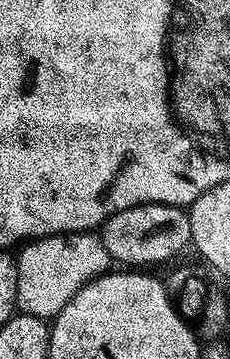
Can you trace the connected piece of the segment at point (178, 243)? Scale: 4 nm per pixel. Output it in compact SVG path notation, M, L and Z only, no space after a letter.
M146 202L143 206L125 208L113 216L109 216L101 227L101 237L105 248L109 252L112 263L124 262L127 268L151 268L154 262L167 262L175 258L183 249L188 249L191 241L191 225L189 213L186 209L177 206L166 206L156 202Z

